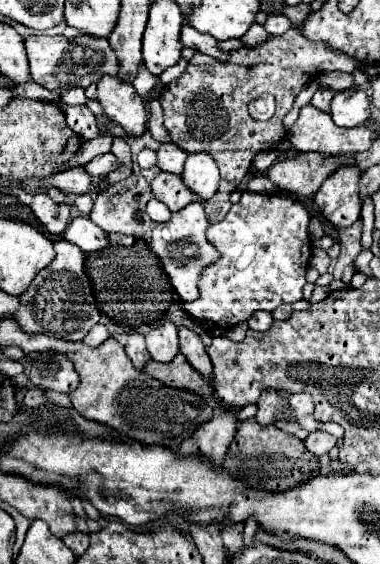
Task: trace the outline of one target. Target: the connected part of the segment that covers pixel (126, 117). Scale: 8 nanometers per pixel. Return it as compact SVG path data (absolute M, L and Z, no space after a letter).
M103 76L97 92L105 114L119 124L129 138L141 138L147 132L147 112L131 84L123 84L115 76Z

